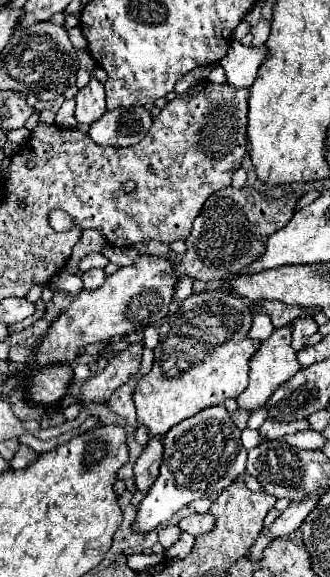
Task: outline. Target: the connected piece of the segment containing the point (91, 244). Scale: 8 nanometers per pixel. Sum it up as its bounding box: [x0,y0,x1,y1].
[65,229,107,275]

